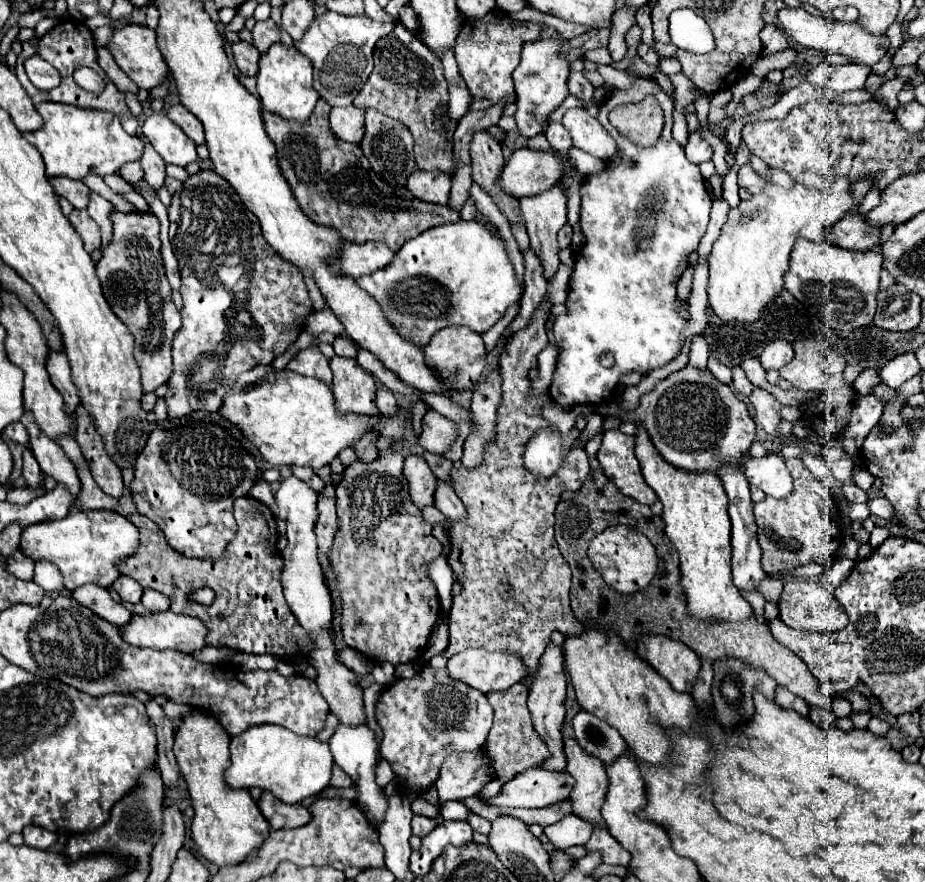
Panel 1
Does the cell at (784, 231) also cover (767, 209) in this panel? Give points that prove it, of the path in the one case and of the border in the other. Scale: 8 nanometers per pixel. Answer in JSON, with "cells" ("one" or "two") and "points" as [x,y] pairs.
{"cells":"one","points":[[783,216]]}

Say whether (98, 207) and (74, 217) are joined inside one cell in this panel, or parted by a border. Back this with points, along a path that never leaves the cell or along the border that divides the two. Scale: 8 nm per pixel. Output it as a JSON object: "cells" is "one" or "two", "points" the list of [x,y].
{"cells":"two","points":[[87,209],[89,216],[91,216],[91,218],[95,220],[95,222],[97,223],[97,226],[99,226],[103,246]]}

